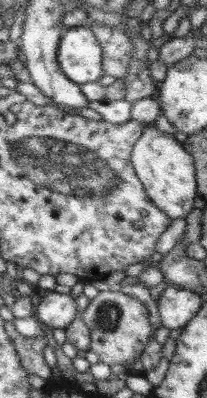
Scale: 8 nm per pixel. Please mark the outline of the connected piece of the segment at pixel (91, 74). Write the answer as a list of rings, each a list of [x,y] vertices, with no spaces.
[[[77,26],[68,28],[62,37],[57,60],[64,74],[79,85],[100,80],[105,75],[103,51],[94,32],[88,27]]]

